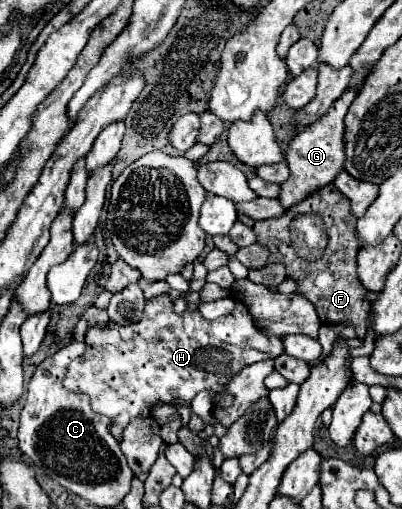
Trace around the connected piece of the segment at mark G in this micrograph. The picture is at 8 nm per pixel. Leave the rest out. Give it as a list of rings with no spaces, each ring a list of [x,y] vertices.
[[[359,87],[355,89],[347,89],[337,101],[333,101],[333,105],[329,107],[329,111],[317,119],[315,123],[307,125],[299,135],[295,135],[289,143],[289,149],[285,153],[285,161],[289,165],[291,177],[281,185],[281,203],[289,209],[291,205],[303,201],[309,193],[317,191],[319,187],[331,183],[337,173],[343,169],[345,165],[345,143],[343,143],[343,135],[345,135],[345,115],[349,111],[349,105],[353,103],[353,99],[357,97]]]

